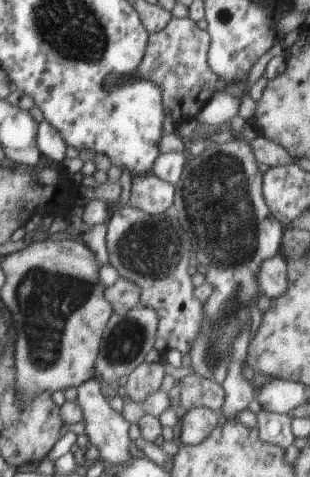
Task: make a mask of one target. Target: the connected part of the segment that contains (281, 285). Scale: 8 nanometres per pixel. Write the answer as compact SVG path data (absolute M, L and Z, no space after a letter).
M277 255L266 259L256 273L259 290L269 299L278 298L287 291L287 274L286 260L283 257Z

